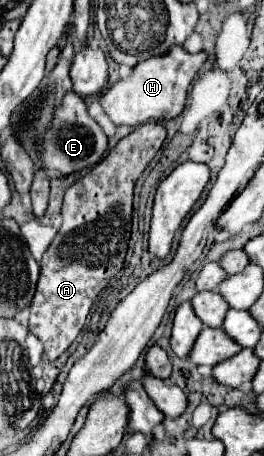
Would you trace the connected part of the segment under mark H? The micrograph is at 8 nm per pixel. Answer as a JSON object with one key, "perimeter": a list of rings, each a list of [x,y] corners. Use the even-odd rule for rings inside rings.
{"perimeter":[[[173,46],[163,56],[153,56],[149,60],[139,62],[133,68],[133,74],[125,80],[117,80],[107,90],[103,90],[99,104],[103,106],[105,114],[117,126],[139,126],[143,122],[159,122],[177,118],[187,100],[187,88],[195,76],[195,72],[205,62],[207,54],[189,54],[181,46]]]}

